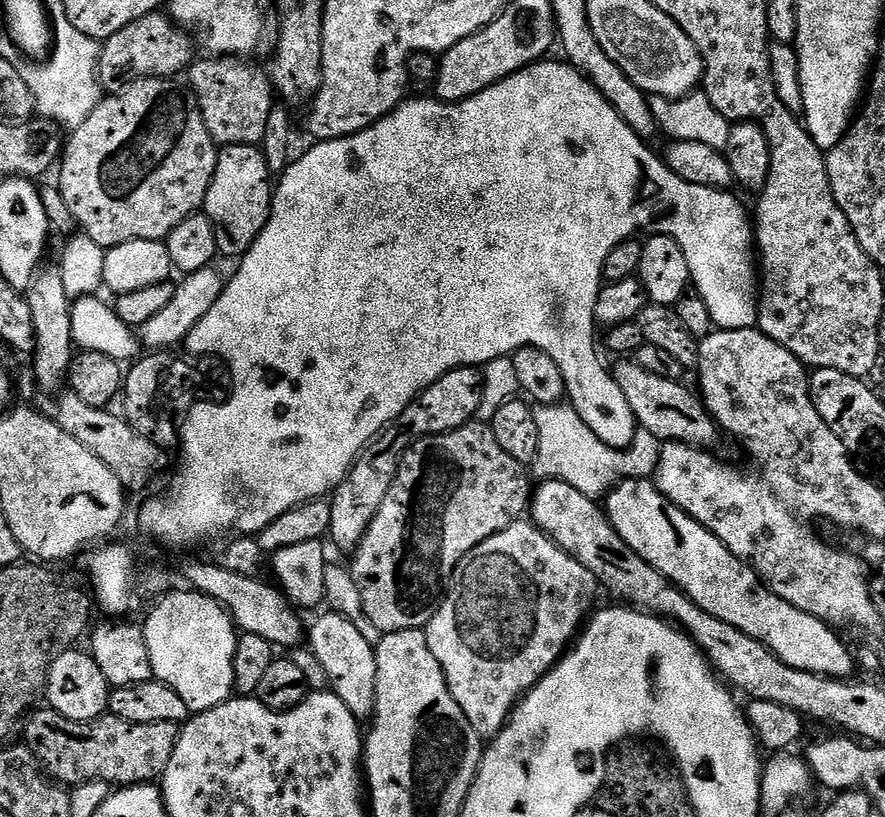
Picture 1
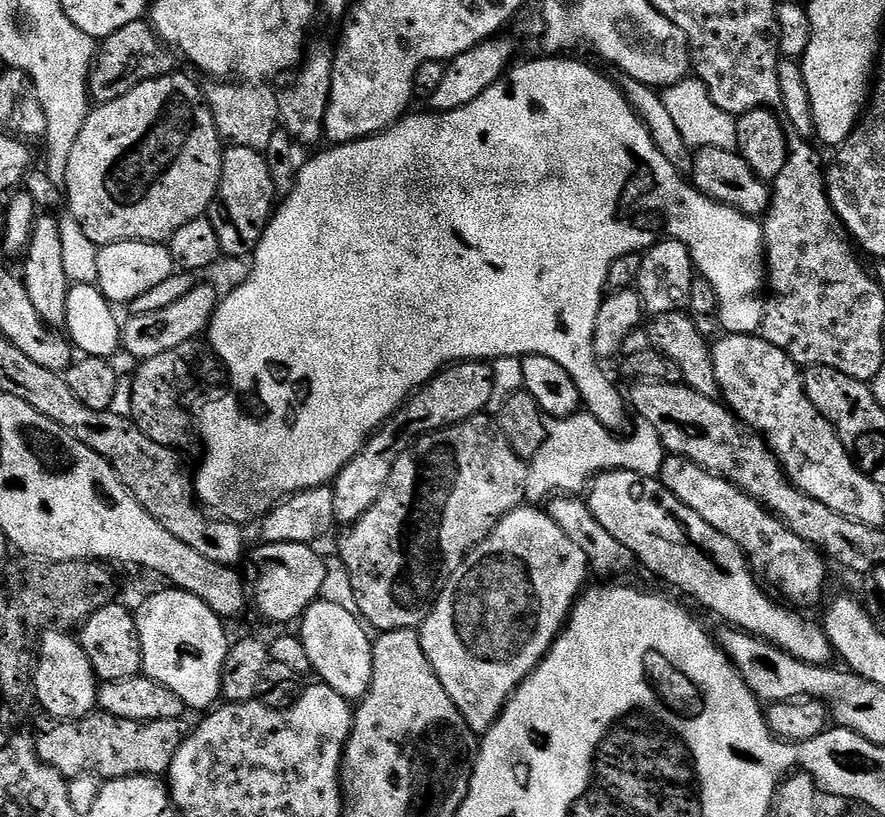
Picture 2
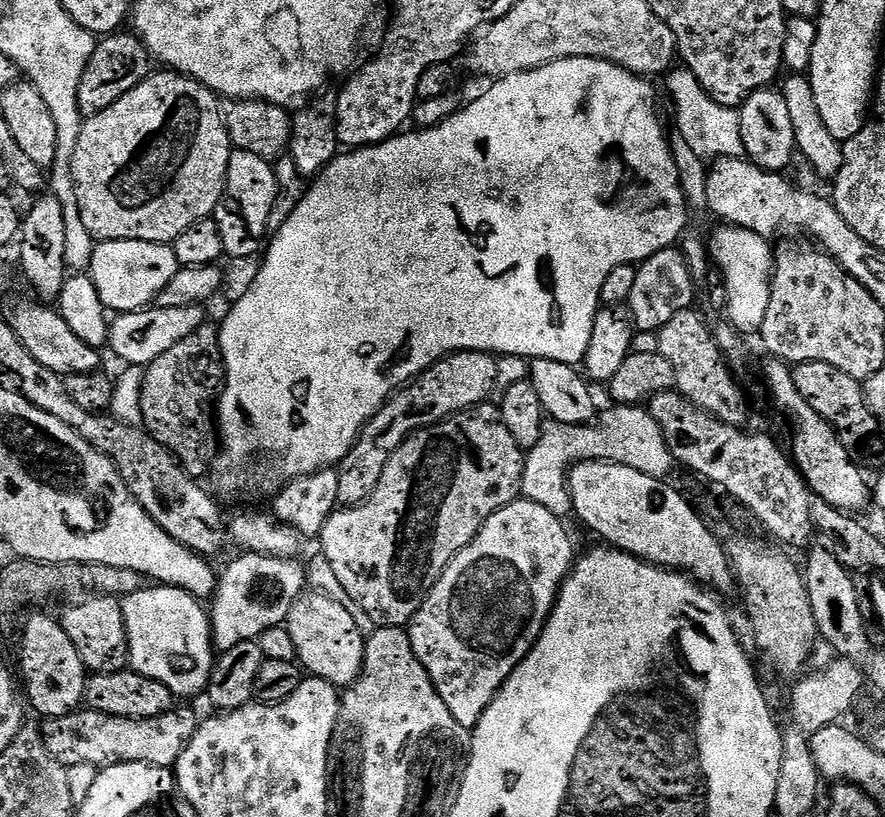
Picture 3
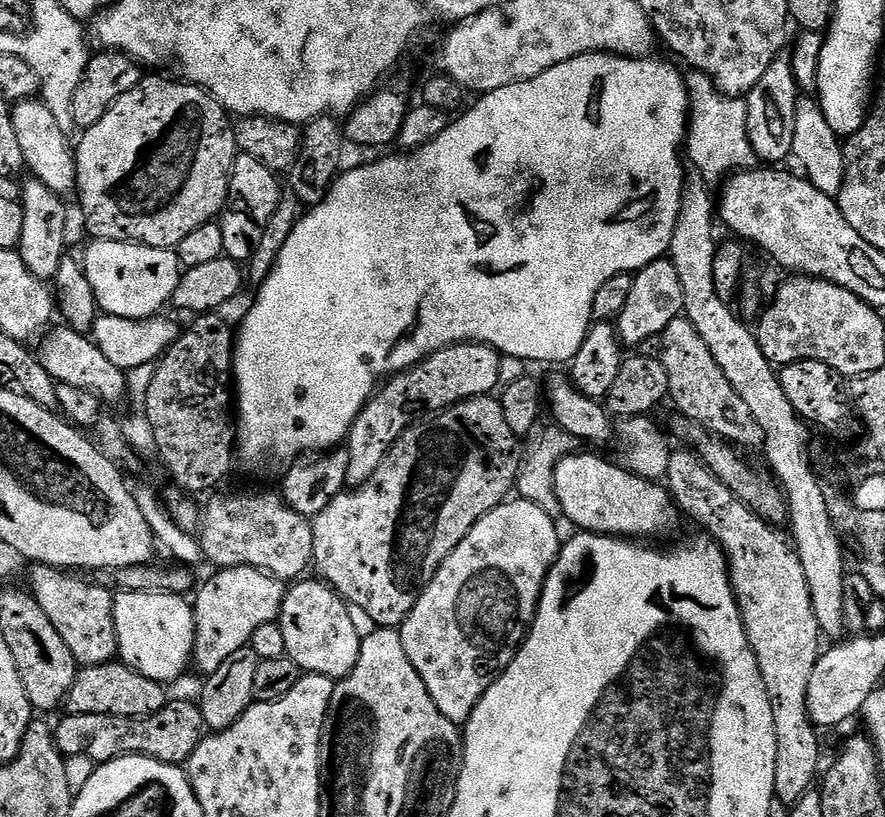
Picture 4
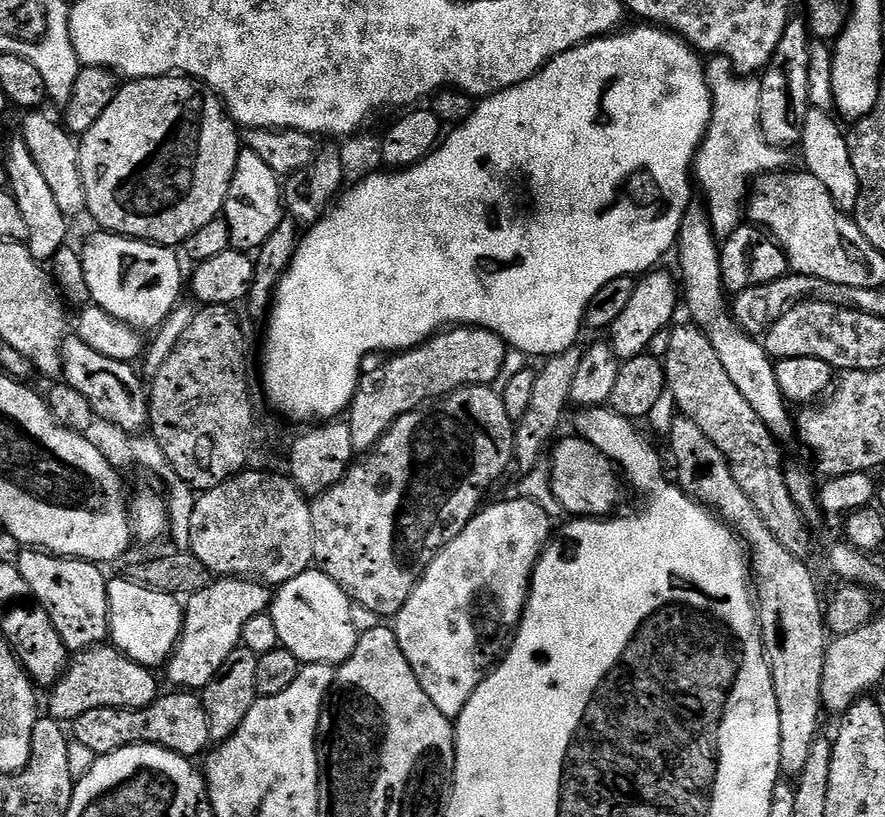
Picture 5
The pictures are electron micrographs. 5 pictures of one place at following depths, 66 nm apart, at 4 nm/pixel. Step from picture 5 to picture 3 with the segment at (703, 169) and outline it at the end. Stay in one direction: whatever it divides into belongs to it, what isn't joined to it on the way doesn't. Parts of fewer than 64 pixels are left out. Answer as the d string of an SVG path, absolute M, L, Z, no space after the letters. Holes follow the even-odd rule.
M683 66L669 71L667 80L668 96L672 99L673 110L676 111L675 131L680 132L682 138L686 138L687 144L694 149L694 154L698 154L706 162L727 156L744 156L742 126L737 109L714 102L714 98L706 94L698 78L694 78L694 74Z

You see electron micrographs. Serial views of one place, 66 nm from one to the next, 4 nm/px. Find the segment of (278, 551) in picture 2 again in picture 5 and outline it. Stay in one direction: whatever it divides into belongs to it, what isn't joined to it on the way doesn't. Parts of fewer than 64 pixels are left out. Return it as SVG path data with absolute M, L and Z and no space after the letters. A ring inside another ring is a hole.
M216 578L208 587L187 597L183 605L184 629L176 649L166 661L168 680L180 690L203 690L218 674L222 662L241 643L244 627L250 618L265 615L273 593L263 583L243 578Z

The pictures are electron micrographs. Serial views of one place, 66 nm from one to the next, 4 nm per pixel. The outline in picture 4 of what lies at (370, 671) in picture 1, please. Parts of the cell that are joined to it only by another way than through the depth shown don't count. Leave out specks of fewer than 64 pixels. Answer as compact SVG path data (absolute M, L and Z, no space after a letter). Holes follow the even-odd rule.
M304 578L293 583L284 593L284 605L280 611L278 623L282 630L282 638L286 638L286 654L300 667L301 673L328 676L334 682L343 680L350 674L350 670L354 670L358 662L361 638L354 628L354 623L350 620L349 605L344 597L339 596L336 589L327 583L319 579L316 579L317 581L308 579Z

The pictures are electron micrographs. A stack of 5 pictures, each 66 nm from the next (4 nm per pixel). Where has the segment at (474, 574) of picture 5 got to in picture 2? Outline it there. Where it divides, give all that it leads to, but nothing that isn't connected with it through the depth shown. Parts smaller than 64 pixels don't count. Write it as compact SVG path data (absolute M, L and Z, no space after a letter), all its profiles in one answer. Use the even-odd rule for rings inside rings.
M521 506L502 517L496 529L473 552L468 554L468 557L462 562L462 566L458 566L458 570L454 570L454 574L437 596L436 603L432 605L432 613L424 619L424 623L420 625L418 631L422 650L426 654L430 666L434 666L434 674L438 674L438 682L442 682L442 690L446 690L446 694L450 694L454 706L458 706L462 718L466 718L472 732L483 734L490 731L516 689L520 687L521 682L544 661L544 657L552 649L552 644L564 631L564 625L568 623L573 606L585 591L586 585L589 583L589 581L587 582L588 576L590 577L590 565L586 554L582 554L581 548L574 546L574 542L570 542L570 538L566 538L566 534L562 534L562 530L553 522L547 511L536 506Z

